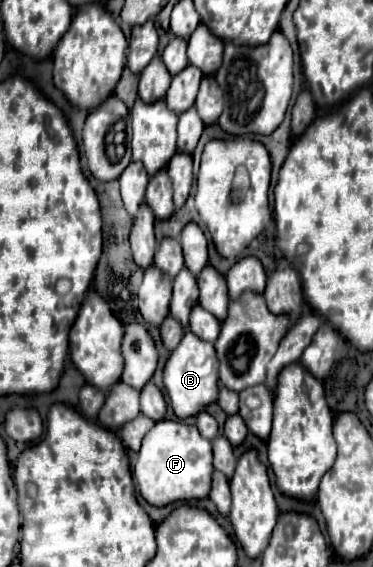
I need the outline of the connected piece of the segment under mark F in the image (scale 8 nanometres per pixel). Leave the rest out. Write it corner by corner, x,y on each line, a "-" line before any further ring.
159,420
143,438
139,460
133,476
143,498
155,506
165,506
177,500
195,500
209,494
211,486
211,442
201,438
193,424

